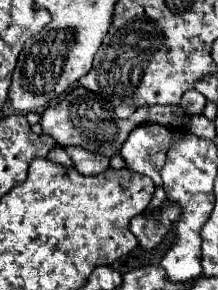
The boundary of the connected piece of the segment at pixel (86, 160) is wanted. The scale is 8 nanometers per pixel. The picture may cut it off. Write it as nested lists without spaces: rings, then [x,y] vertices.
[[[68,148],[68,156],[72,158],[72,164],[78,172],[82,174],[88,174],[88,176],[94,176],[94,174],[100,174],[104,170],[108,170],[110,166],[110,158],[98,154],[98,152],[88,152],[88,150],[82,150],[82,148]]]

